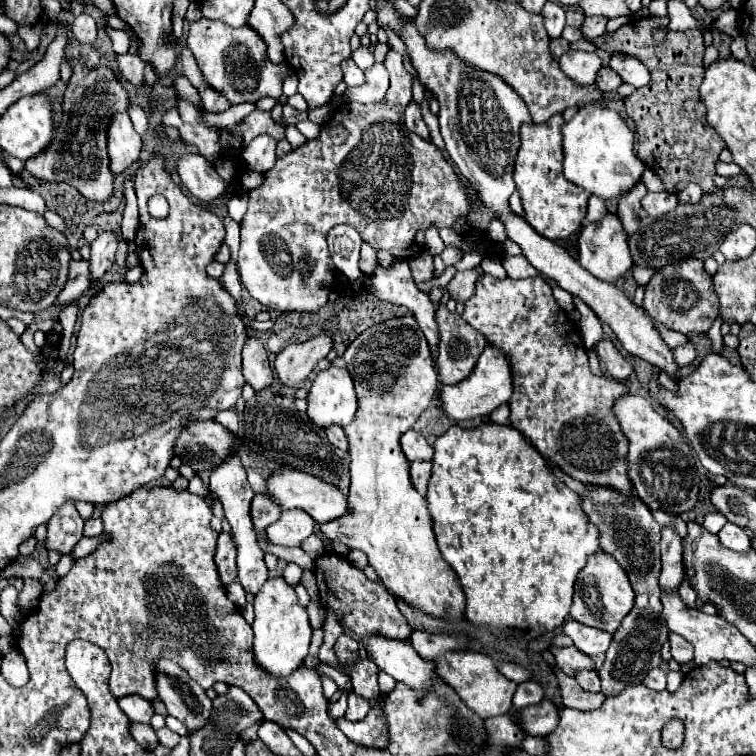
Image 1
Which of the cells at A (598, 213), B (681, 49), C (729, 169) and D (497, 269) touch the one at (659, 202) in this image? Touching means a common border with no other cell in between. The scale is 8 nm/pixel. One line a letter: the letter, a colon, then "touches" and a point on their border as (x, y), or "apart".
A: apart
B: touches (671, 192)
C: apart
D: apart

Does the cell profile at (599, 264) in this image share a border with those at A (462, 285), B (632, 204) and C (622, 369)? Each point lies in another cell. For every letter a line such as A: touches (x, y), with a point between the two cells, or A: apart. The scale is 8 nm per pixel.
A: apart
B: touches (622, 224)
C: apart

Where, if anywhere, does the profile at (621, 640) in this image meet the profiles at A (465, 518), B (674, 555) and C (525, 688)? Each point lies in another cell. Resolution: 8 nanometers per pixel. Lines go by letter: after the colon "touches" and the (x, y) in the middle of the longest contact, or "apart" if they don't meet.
A: touches (591, 522)
B: touches (659, 558)
C: apart

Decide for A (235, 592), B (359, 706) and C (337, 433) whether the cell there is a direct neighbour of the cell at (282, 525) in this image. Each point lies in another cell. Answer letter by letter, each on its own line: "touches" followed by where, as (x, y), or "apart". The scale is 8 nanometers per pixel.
A: apart
B: apart
C: apart

